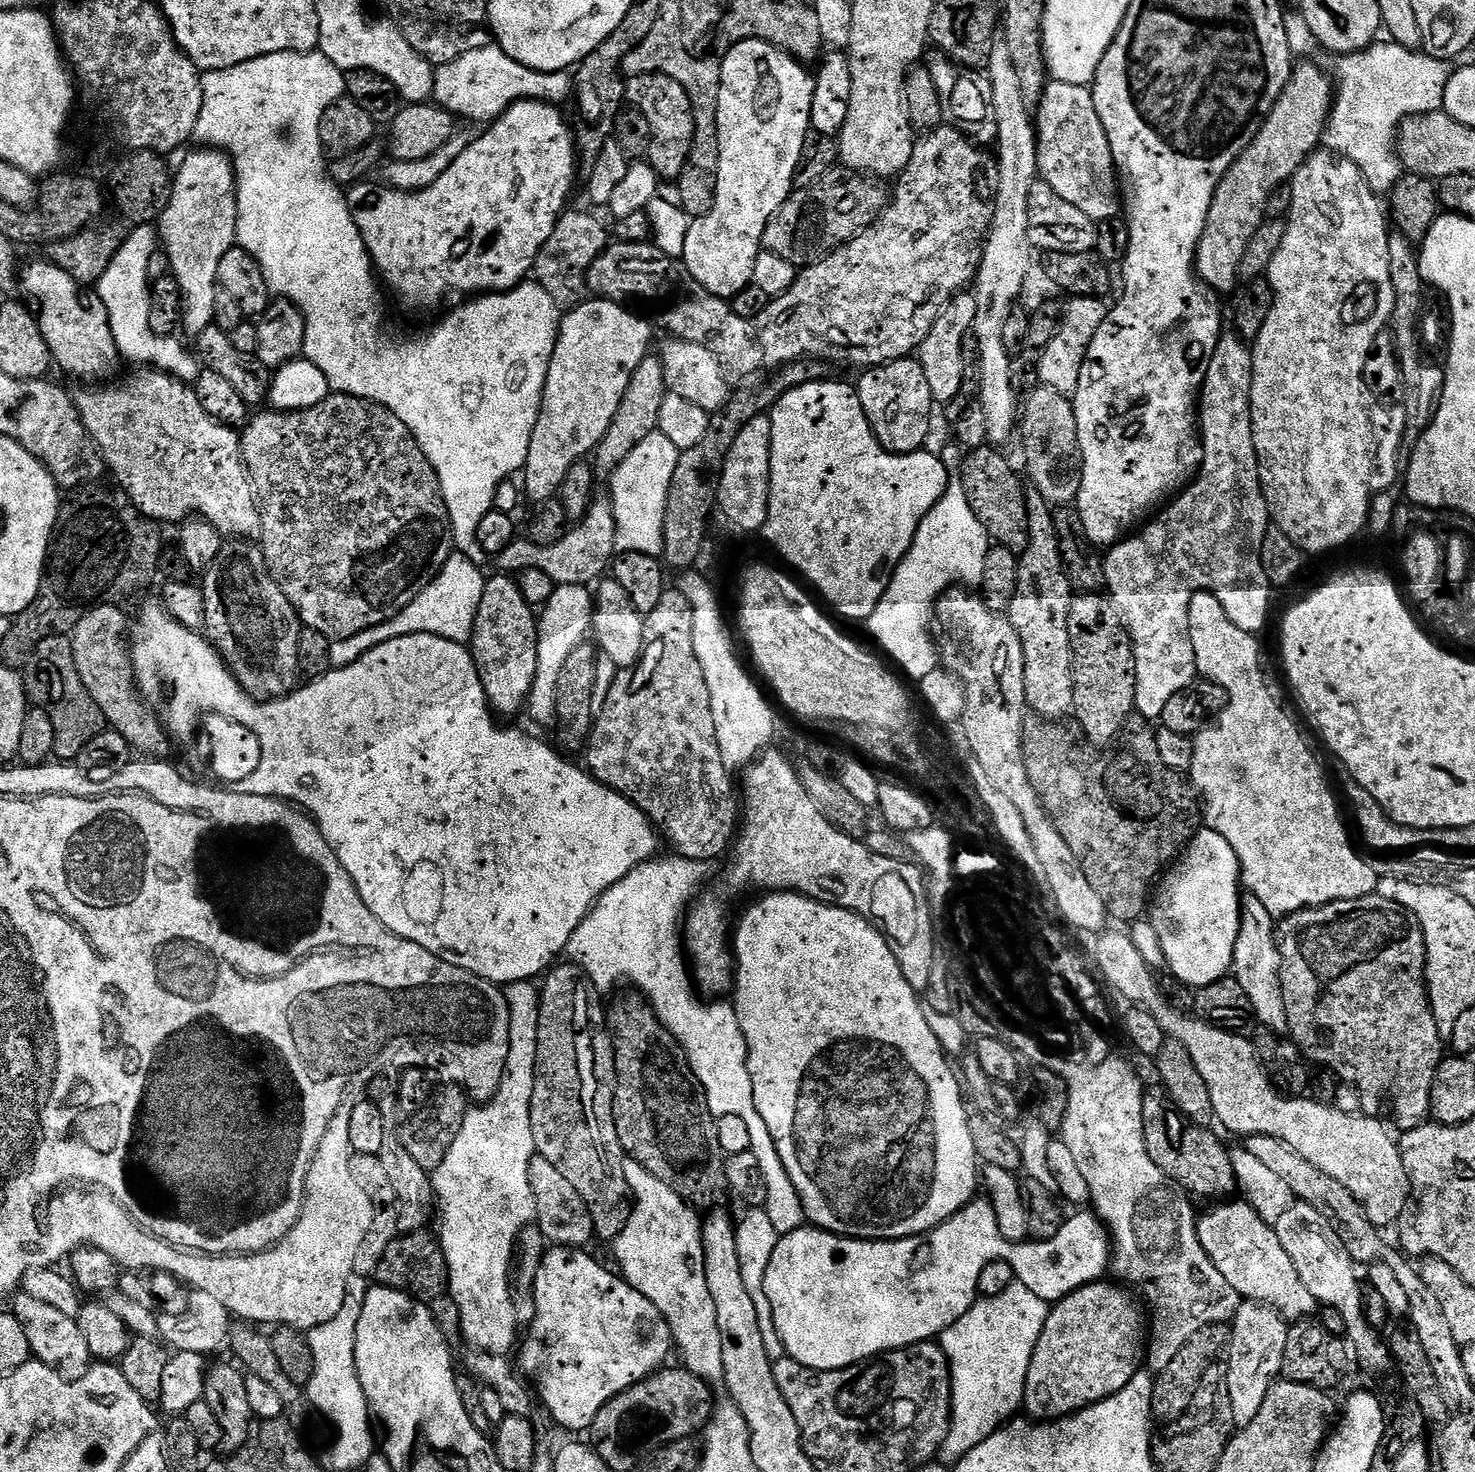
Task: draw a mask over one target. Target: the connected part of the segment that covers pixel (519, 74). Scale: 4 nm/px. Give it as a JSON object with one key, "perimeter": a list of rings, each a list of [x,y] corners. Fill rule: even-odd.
{"perimeter":[[[494,42],[489,43],[486,47],[480,47],[478,50],[467,51],[466,54],[460,55],[458,58],[454,59],[452,62],[444,63],[439,65],[435,72],[433,73],[433,84],[432,84],[432,98],[433,101],[444,109],[444,111],[448,111],[451,114],[460,117],[461,119],[468,118],[470,120],[488,120],[484,122],[492,122],[496,119],[499,119],[501,113],[506,111],[510,105],[515,104],[518,100],[545,100],[548,103],[559,105],[561,103],[560,100],[567,101],[571,97],[571,93],[574,88],[574,82],[571,78],[571,75],[567,71],[562,72],[536,72],[530,70],[529,67],[522,66],[521,63],[515,62],[504,50],[500,48],[500,46]]]}

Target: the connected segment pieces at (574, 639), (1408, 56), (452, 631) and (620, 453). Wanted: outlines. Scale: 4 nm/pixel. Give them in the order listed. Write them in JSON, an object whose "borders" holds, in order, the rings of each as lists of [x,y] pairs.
{"borders":[[[[562,584],[553,591],[547,604],[543,605],[538,616],[538,666],[533,686],[528,695],[526,712],[529,712],[540,724],[552,724],[556,719],[556,691],[558,690],[558,673],[562,662],[570,650],[574,650],[585,639],[584,631],[592,628],[592,616],[595,608],[593,591],[584,584]]],[[[1373,42],[1360,52],[1335,57],[1336,65],[1330,68],[1334,77],[1334,99],[1332,110],[1328,113],[1322,144],[1325,149],[1354,162],[1354,166],[1362,170],[1373,192],[1388,194],[1402,175],[1402,165],[1396,151],[1396,133],[1400,123],[1407,116],[1417,116],[1419,112],[1438,112],[1443,109],[1446,86],[1448,79],[1452,77],[1454,64],[1451,60],[1439,60],[1423,51],[1407,48],[1395,42],[1380,43]]],[[[454,552],[443,564],[435,579],[424,588],[422,594],[394,618],[367,628],[365,632],[354,634],[354,638],[335,641],[330,650],[333,665],[353,664],[372,648],[392,641],[396,637],[409,636],[410,633],[429,632],[432,636],[467,645],[471,641],[472,627],[476,621],[477,608],[481,604],[485,579],[485,573],[482,574],[468,557],[460,552]]],[[[649,354],[642,362],[638,362],[638,370],[630,378],[630,386],[626,386],[626,394],[622,394],[622,402],[618,406],[618,414],[610,422],[610,430],[602,438],[594,453],[594,467],[600,478],[611,477],[616,468],[651,432],[657,431],[658,410],[662,410],[662,398],[666,394],[664,387],[664,371],[659,355]]]]}

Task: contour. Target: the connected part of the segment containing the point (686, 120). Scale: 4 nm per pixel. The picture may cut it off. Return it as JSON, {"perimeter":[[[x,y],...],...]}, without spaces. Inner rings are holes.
{"perimeter":[[[636,72],[632,77],[629,75],[624,94],[627,103],[640,111],[649,122],[647,163],[651,164],[661,181],[679,181],[694,142],[694,110],[690,106],[690,94],[686,94],[683,86],[664,72]]]}

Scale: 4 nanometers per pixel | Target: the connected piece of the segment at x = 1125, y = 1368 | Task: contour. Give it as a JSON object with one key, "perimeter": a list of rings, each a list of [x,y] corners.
{"perimeter":[[[1097,1282],[1087,1284],[1085,1288],[1079,1288],[1076,1292],[1071,1292],[1063,1300],[1055,1301],[1051,1305],[1051,1312],[1046,1318],[1045,1328],[1042,1330],[1041,1338],[1034,1346],[1033,1357],[1030,1358],[1029,1373],[1026,1374],[1025,1392],[1023,1401],[1023,1411],[1028,1411],[1027,1415],[1036,1422],[1059,1422],[1065,1416],[1072,1416],[1075,1412],[1081,1412],[1083,1408],[1088,1408],[1091,1404],[1102,1402],[1106,1398],[1110,1398],[1114,1394],[1118,1394],[1118,1390],[1122,1390],[1134,1378],[1134,1374],[1141,1371],[1142,1365],[1146,1360],[1146,1316],[1140,1313],[1138,1305],[1132,1301],[1133,1293],[1131,1291],[1123,1292],[1115,1283]]]}

